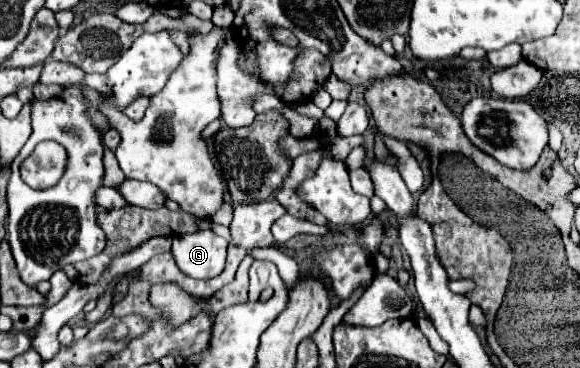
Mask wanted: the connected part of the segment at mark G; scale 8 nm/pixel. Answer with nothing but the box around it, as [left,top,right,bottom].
[172,230,228,280]

